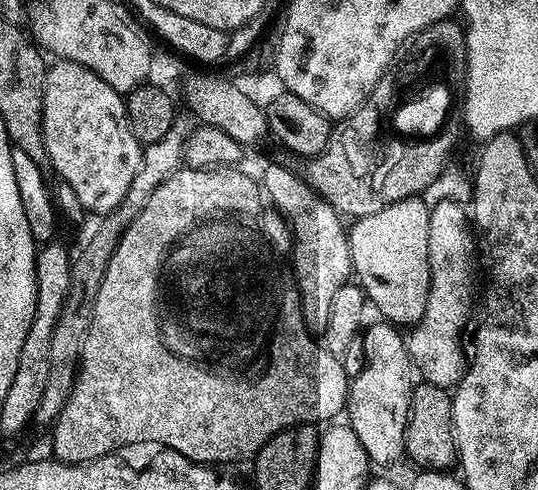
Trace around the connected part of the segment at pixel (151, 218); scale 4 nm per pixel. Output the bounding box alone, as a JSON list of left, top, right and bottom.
[51,167,350,467]

